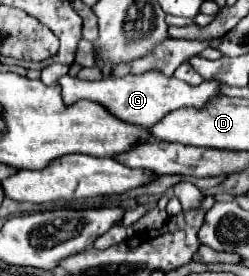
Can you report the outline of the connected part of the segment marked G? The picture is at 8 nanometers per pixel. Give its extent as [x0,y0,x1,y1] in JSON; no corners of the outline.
[59,71,221,127]

